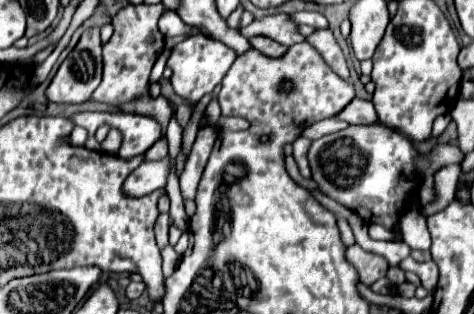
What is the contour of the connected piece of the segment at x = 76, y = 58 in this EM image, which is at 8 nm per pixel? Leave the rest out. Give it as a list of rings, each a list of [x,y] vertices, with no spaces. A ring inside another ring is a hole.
[[[86,28],[80,36],[74,50],[68,54],[68,58],[60,64],[56,76],[52,78],[46,96],[48,100],[66,102],[66,104],[80,104],[84,100],[90,100],[92,92],[102,80],[102,40],[100,40],[100,28]]]

